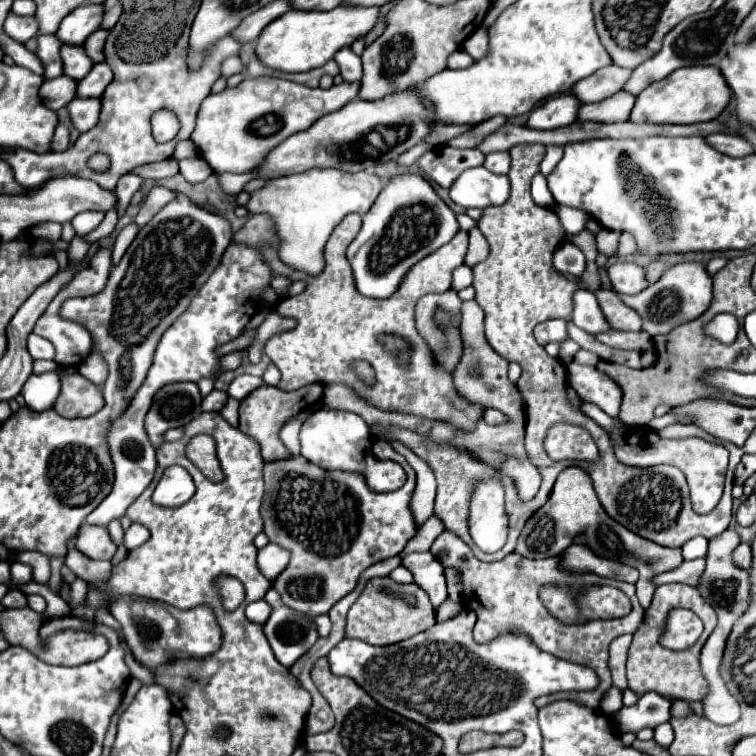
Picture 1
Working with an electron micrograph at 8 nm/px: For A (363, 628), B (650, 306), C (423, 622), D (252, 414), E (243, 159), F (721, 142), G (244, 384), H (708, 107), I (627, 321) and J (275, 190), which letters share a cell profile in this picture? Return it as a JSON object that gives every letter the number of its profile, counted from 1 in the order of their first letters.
{"A":1,"B":2,"C":1,"D":3,"E":4,"F":5,"G":6,"H":7,"I":8,"J":9}

